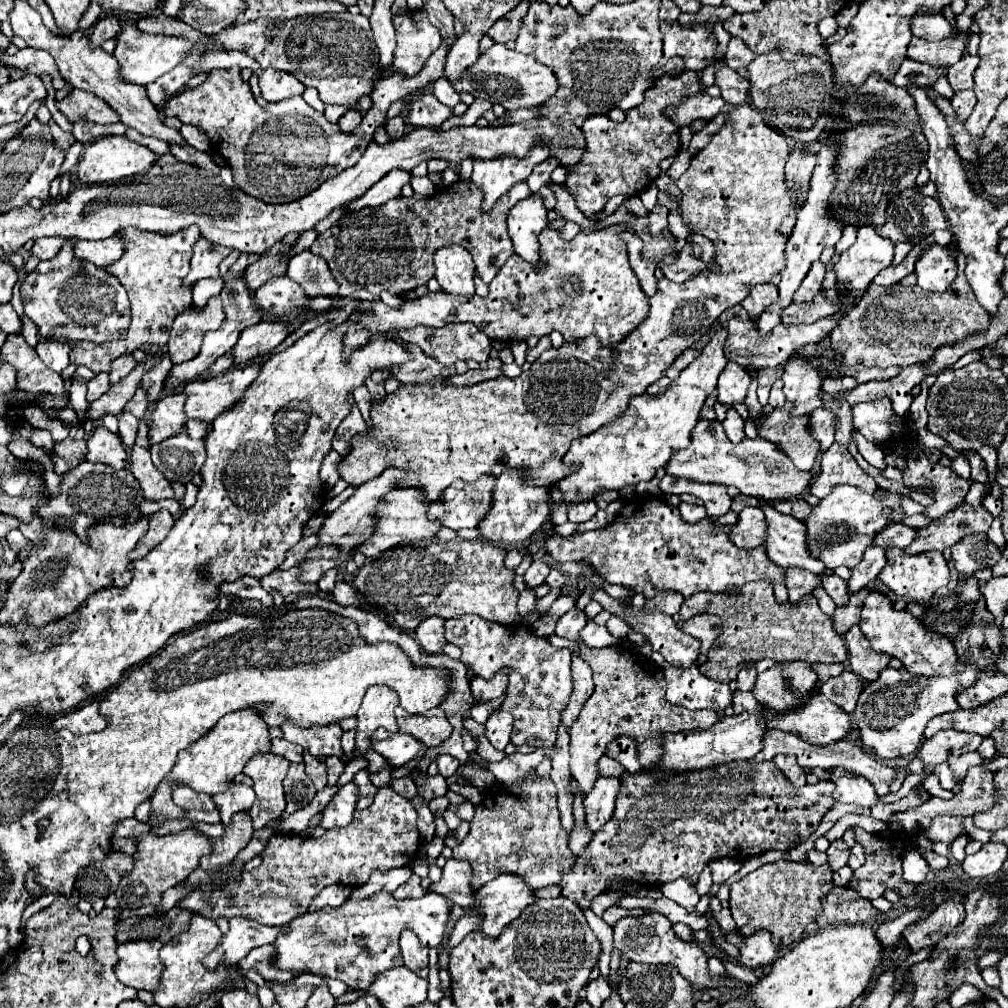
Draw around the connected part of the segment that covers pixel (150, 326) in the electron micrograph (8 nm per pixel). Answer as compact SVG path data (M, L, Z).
M192 225L188 229L182 229L174 235L160 235L160 233L148 233L140 229L124 229L120 233L124 241L128 241L124 257L116 261L116 265L108 267L106 271L116 275L120 283L126 287L130 303L132 303L132 323L128 329L128 335L124 341L112 341L104 345L76 345L72 349L72 363L74 365L86 365L94 373L98 371L110 371L110 363L124 355L132 353L134 349L140 349L144 343L160 345L164 347L168 341L168 333L172 327L172 321L178 313L192 307L192 289L182 285L182 279L190 271L190 257L196 241L202 237L200 231Z

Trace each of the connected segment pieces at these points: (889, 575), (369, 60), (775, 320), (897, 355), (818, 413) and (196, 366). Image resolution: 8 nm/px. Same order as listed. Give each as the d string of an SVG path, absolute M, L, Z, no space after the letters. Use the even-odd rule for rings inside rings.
M892 547L888 549L888 565L880 571L878 579L900 597L906 597L910 601L928 601L940 587L948 585L950 571L948 571L948 563L942 553L928 551L928 553L908 555L904 549Z
M324 13L316 17L296 17L284 21L284 33L276 37L264 37L264 21L254 21L248 25L232 25L214 35L216 41L226 45L226 49L240 49L254 57L262 67L270 63L276 69L292 73L306 87L314 87L324 103L336 103L352 107L362 95L368 95L372 81L376 77L376 45L372 39L368 17L344 13Z
M832 131L830 133L830 145L822 145L820 151L818 151L818 161L816 161L816 167L814 167L814 173L812 173L812 179L810 179L810 193L808 193L808 199L806 203L800 207L798 211L798 221L796 221L796 227L792 231L792 235L788 237L788 243L786 243L786 269L782 271L782 281L778 283L778 291L780 291L780 297L776 301L776 305L772 305L772 309L768 309L768 313L762 313L758 317L758 331L762 337L770 335L772 329L776 325L782 323L782 311L786 305L792 303L792 297L796 293L796 289L800 287L802 279L806 277L808 269L812 267L812 263L816 259L820 259L820 253L826 245L834 245L838 243L838 239L842 237L842 231L844 231L844 223L840 219L834 217L834 211L832 211L832 205L828 203L834 187L836 187L836 181L838 181L838 173L836 173L836 159L838 159L838 135L842 131Z
M960 253L958 255L958 277L956 281L950 285L948 291L944 293L928 293L924 289L920 289L918 285L902 285L902 283L894 283L892 287L882 287L872 283L868 287L868 291L860 297L860 301L848 311L844 313L836 327L832 329L832 347L836 351L840 351L842 359L836 361L838 367L842 365L866 365L866 367L892 367L892 365L912 365L912 363L920 363L920 361L928 361L932 357L932 353L936 353L936 349L940 345L954 345L958 341L964 341L970 335L978 335L988 331L988 313L984 313L984 307L976 301L976 295L972 293L972 287L968 285L966 277L964 277L964 267L966 267L966 257Z
M818 407L816 411L810 413L810 431L820 441L822 451L826 451L834 443L834 425L836 425L836 415L830 409Z
M242 277L226 281L226 285L224 285L224 289L222 289L220 297L222 297L222 303L224 303L226 319L222 321L220 329L216 329L216 331L208 331L208 333L204 335L202 349L200 349L200 353L198 353L192 361L186 361L186 363L180 363L180 365L172 365L172 369L170 369L170 373L168 373L166 381L164 381L164 391L172 393L172 391L176 391L180 385L184 385L186 381L196 379L196 377L198 377L200 373L204 373L204 371L206 371L218 357L222 357L224 353L228 353L228 351L236 345L238 335L242 333L242 329L246 329L246 327L250 327L250 325L256 325L256 323L262 319L260 309L256 309L256 303L252 301L252 291L248 289L248 285L244 283Z

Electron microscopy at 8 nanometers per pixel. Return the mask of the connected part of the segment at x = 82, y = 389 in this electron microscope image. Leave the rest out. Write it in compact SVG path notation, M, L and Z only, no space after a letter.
M74 377L72 387L70 387L70 405L76 411L78 417L84 417L88 411L88 401L86 401L86 381Z

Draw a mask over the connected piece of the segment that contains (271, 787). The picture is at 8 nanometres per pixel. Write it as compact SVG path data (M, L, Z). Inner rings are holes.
M258 753L246 765L244 773L254 781L256 791L256 801L248 811L254 821L254 829L266 827L268 821L278 819L280 813L284 811L286 803L282 781L288 773L288 767L290 761L274 753Z

